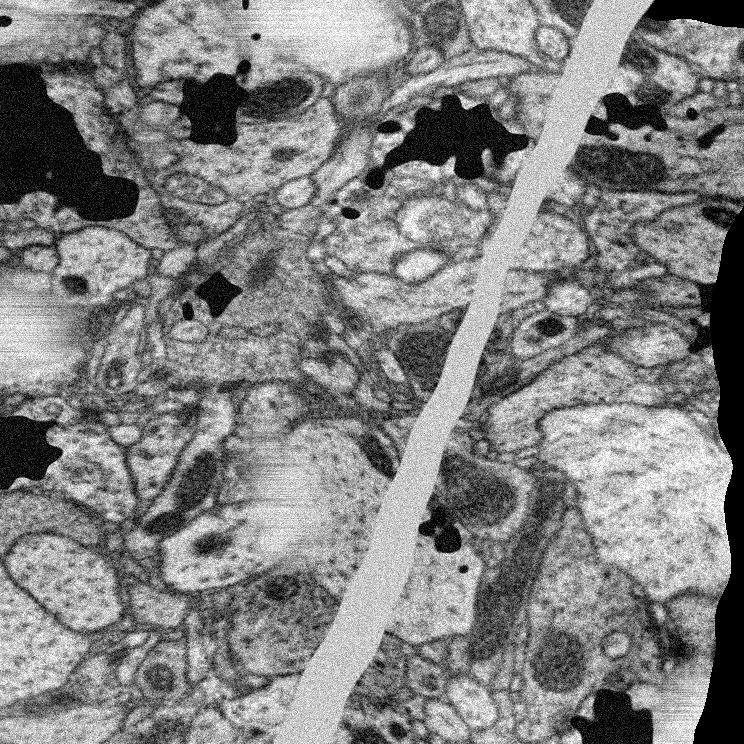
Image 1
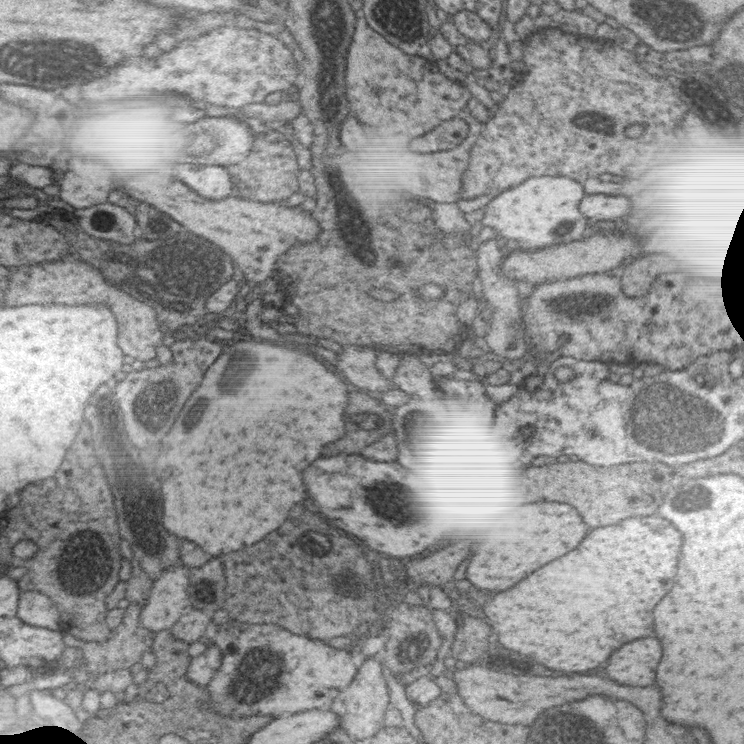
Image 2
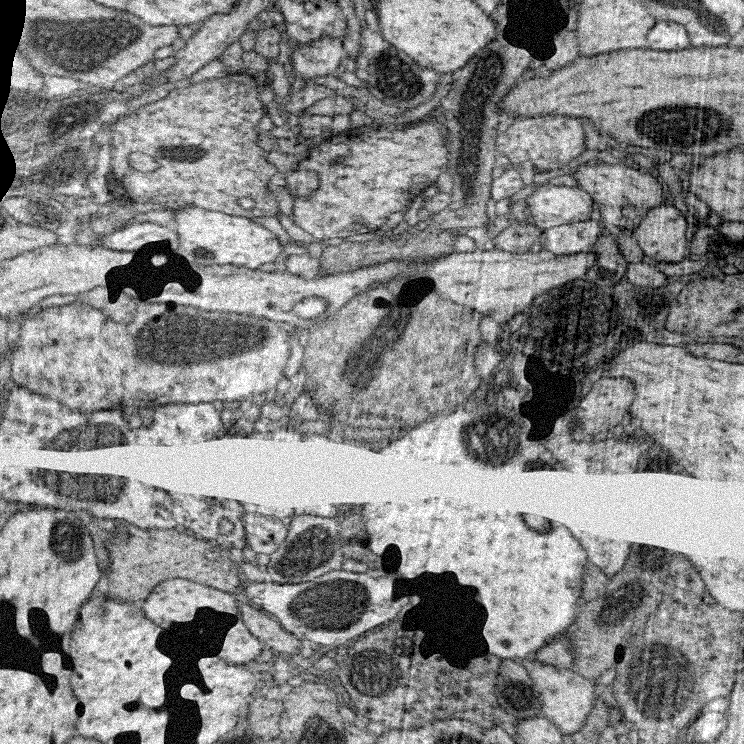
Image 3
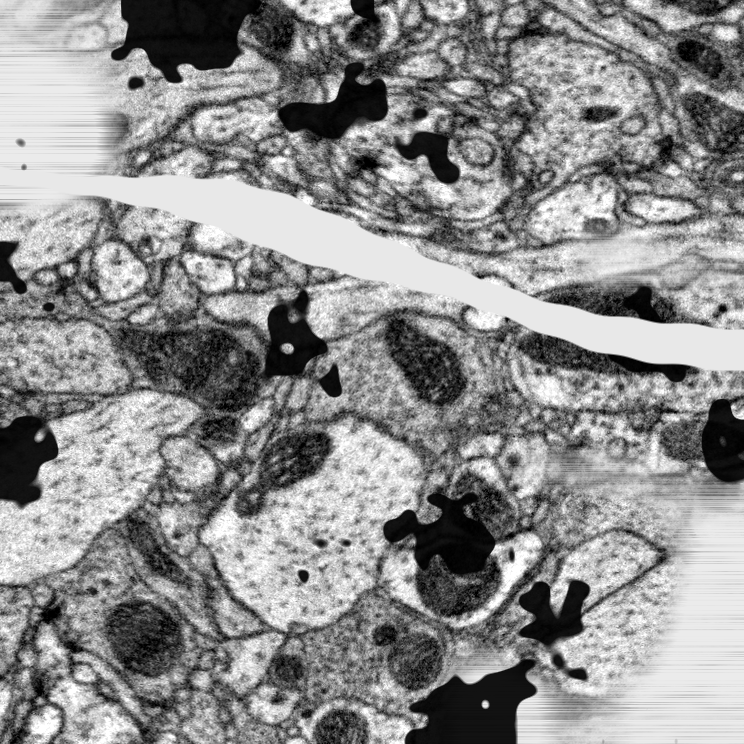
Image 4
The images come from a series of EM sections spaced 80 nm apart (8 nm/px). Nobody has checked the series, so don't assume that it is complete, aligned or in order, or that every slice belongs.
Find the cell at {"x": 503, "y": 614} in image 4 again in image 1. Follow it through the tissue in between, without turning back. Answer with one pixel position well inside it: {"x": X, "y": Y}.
{"x": 156, "y": 610}

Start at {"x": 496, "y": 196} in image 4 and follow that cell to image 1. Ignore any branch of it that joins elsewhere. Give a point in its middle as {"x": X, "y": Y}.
{"x": 257, "y": 159}

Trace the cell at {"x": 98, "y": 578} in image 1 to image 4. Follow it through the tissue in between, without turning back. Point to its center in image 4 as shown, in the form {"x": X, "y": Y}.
{"x": 593, "y": 570}

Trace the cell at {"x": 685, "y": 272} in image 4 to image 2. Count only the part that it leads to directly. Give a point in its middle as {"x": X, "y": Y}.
{"x": 636, "y": 279}

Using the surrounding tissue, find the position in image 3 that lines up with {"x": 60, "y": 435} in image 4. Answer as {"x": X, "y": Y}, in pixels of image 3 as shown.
{"x": 732, "y": 379}

